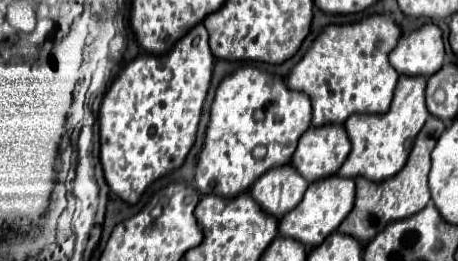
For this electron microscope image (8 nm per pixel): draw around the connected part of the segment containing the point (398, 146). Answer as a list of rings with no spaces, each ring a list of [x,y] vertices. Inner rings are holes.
[[[401,75],[395,89],[395,97],[387,113],[351,115],[345,121],[345,131],[351,139],[351,153],[347,161],[341,165],[341,169],[337,171],[341,177],[353,179],[357,175],[363,175],[371,181],[383,181],[393,177],[405,165],[417,133],[421,131],[423,123],[429,117],[429,111],[425,107],[425,83],[427,83],[425,75],[417,75],[417,77]]]

